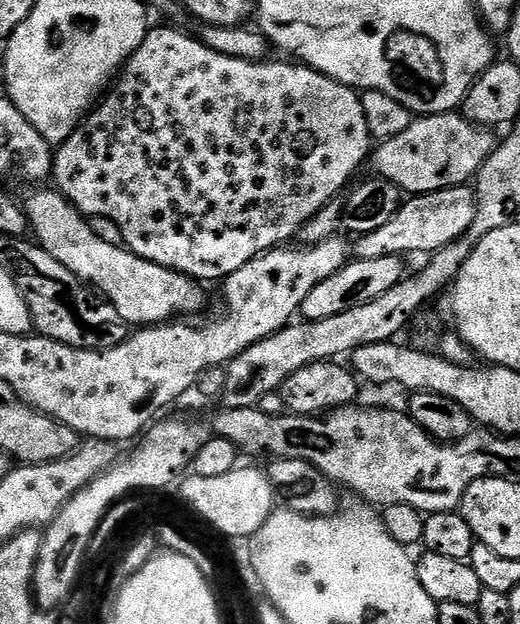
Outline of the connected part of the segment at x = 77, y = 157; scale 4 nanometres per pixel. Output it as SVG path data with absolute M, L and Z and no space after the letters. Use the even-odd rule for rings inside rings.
M160 26L157 30L156 27L149 29L148 35L125 62L114 85L103 95L99 105L71 136L59 143L51 172L51 177L56 178L55 189L89 219L98 216L112 218L114 224L122 228L124 246L142 260L150 260L162 268L176 270L204 284L216 281L219 283L229 278L231 274L238 272L238 268L242 268L242 264L273 249L277 245L276 238L295 239L305 221L333 201L339 195L336 193L340 189L343 191L357 177L356 169L363 162L365 165L369 161L370 151L374 146L372 133L366 124L366 112L362 112L360 94L357 91L320 74L310 66L293 64L291 61L272 61L247 62L234 56L222 56L222 52L206 48L199 37L192 35L191 38L190 35L183 34L180 30L171 30L168 26Z

